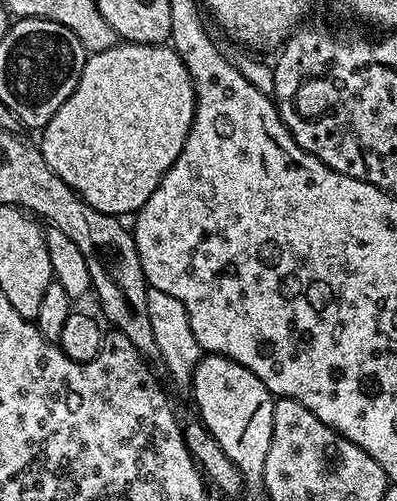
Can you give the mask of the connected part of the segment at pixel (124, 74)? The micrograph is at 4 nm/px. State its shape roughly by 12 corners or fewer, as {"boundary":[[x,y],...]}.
{"boundary":[[172,44],[86,56],[40,130],[95,211],[133,215],[191,131]]}

